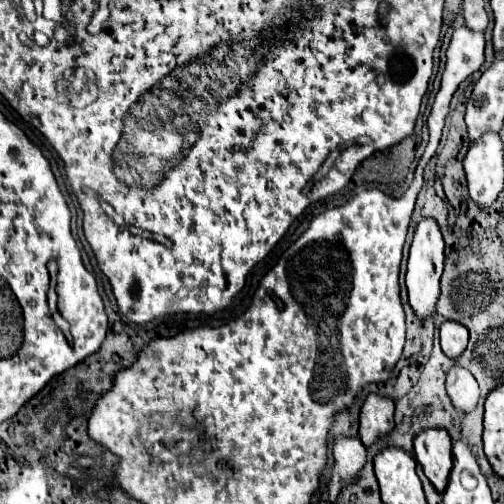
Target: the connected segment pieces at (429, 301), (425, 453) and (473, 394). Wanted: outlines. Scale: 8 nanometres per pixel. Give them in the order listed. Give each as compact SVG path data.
M430 218L422 220L414 234L414 242L410 248L410 258L408 258L408 272L406 272L408 302L420 320L428 320L436 314L436 300L440 296L442 268L444 268L444 240L442 240L440 228Z
M426 430L416 436L414 454L424 468L426 478L442 494L448 486L448 474L452 470L452 440L446 430Z
M458 364L448 372L446 392L452 400L452 404L462 412L472 412L476 408L478 398L480 398L478 382L466 368L462 368Z

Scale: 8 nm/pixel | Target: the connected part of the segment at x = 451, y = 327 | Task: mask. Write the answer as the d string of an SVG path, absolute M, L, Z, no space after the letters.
M446 320L442 326L440 326L440 344L442 344L442 352L456 360L464 350L466 350L466 344L468 344L468 330L464 326L460 326L458 322L452 322L452 320Z

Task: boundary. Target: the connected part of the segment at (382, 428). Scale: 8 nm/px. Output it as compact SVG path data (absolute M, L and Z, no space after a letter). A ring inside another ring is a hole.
M370 394L360 410L360 440L368 448L394 430L394 402Z

